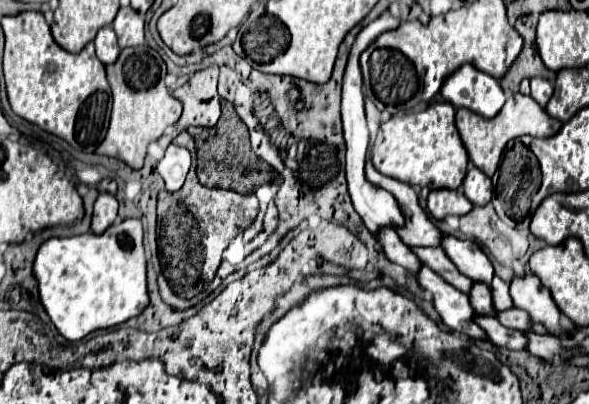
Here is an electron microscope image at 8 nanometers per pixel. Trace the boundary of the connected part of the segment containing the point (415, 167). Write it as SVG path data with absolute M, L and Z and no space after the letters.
M438 101L428 105L428 109L410 115L392 115L386 123L380 125L376 141L372 145L372 163L374 167L388 175L404 181L412 187L428 189L458 189L466 175L468 155L458 137L454 125L456 109Z

